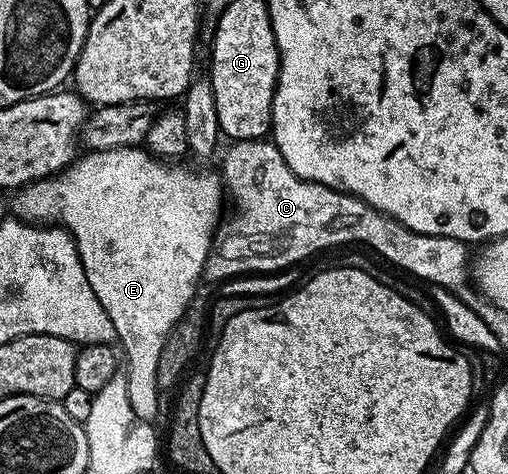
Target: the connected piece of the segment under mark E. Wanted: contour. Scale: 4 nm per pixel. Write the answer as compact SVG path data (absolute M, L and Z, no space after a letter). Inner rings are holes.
M144 147L136 148L116 148L115 150L103 150L102 152L90 151L85 156L74 159L73 163L59 172L55 176L50 176L48 180L36 180L33 184L25 185L17 204L21 207L19 212L20 219L26 222L36 222L41 226L57 226L64 228L73 236L73 241L77 244L77 253L81 259L83 270L91 282L91 290L95 290L95 298L107 310L111 322L117 331L117 340L125 343L125 352L123 354L129 358L129 372L127 379L129 381L129 397L131 404L135 406L135 412L139 414L141 420L150 422L156 421L157 411L161 408L159 389L157 386L157 367L159 366L159 354L163 354L163 342L171 334L171 330L181 321L181 317L189 311L194 303L193 291L197 288L197 283L202 283L205 274L205 263L209 257L210 251L215 243L215 237L219 232L219 221L221 216L221 196L223 200L223 184L220 179L213 176L192 176L189 172L177 168L181 166L170 166L160 159L154 158Z

